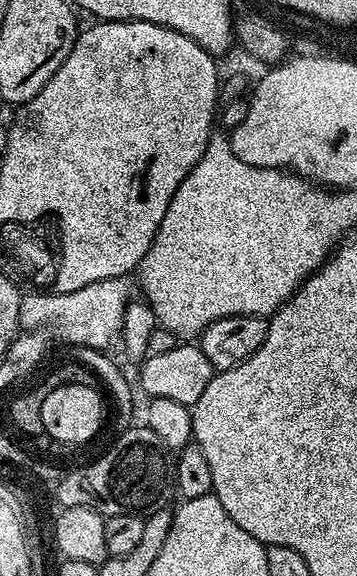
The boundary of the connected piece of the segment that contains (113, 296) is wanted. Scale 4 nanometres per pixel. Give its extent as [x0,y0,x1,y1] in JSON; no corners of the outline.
[20,278,130,348]

